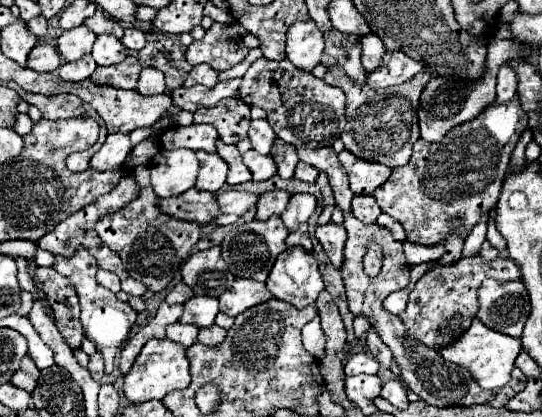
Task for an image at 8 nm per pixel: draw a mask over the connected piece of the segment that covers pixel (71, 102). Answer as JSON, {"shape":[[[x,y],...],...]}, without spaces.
{"shape":[[[19,89],[17,93],[29,105],[35,105],[43,113],[43,119],[57,121],[57,119],[69,119],[69,117],[83,117],[83,115],[87,115],[87,117],[97,119],[97,123],[99,123],[97,111],[89,103],[83,103],[75,95],[53,95],[53,97],[45,97],[45,95],[27,93],[23,89]]]}

